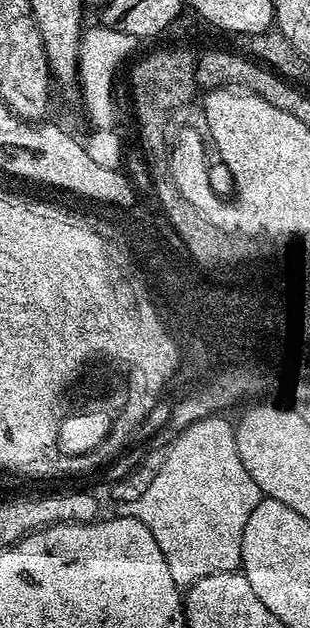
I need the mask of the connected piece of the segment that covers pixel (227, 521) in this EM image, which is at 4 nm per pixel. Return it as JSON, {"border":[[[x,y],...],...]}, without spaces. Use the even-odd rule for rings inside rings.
{"border":[[[225,417],[201,418],[175,437],[153,483],[133,502],[134,517],[149,527],[181,587],[205,579],[205,575],[234,573],[242,566],[241,535],[261,499],[257,483],[237,455],[235,425]]]}

